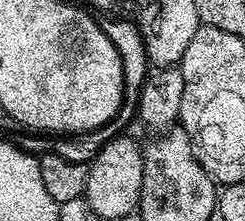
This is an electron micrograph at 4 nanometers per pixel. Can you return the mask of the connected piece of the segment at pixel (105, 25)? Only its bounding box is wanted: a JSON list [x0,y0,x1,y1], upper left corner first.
[24,18,148,165]

